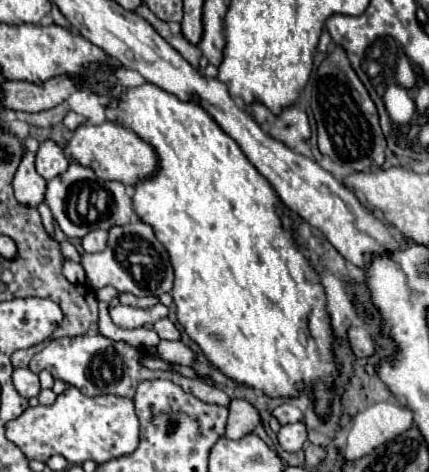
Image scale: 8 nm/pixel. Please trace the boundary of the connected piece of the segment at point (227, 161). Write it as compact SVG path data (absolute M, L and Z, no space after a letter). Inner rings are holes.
M145 83L139 87L129 87L123 91L121 99L117 101L117 107L107 105L105 107L107 119L113 123L119 123L131 131L135 131L143 141L147 141L155 153L157 153L157 171L151 173L149 177L145 177L143 181L139 181L135 185L135 195L133 195L133 209L139 215L139 219L147 225L151 225L155 237L161 241L161 245L167 249L171 265L175 269L175 283L171 289L173 301L177 305L177 319L183 325L185 333L203 349L203 353L207 355L207 359L219 367L221 373L225 373L227 377L231 377L237 383L249 385L253 389L263 391L269 397L299 397L299 391L295 389L297 381L305 381L309 385L309 389L315 395L315 407L317 413L323 415L329 409L329 385L333 383L333 377L337 373L337 363L333 361L333 337L331 337L331 325L329 325L329 317L325 311L325 291L323 285L319 281L319 275L315 273L315 269L311 267L311 263L305 259L305 255L293 247L291 243L291 233L287 229L283 229L281 217L275 213L275 205L281 203L277 193L273 191L273 187L269 185L269 181L259 175L259 171L249 163L249 159L245 157L245 153L239 149L239 145L217 125L217 121L197 103L197 101L181 101L177 99L173 93L163 91L161 87L153 85L153 83ZM305 331L307 333L307 343L301 343L299 333Z

